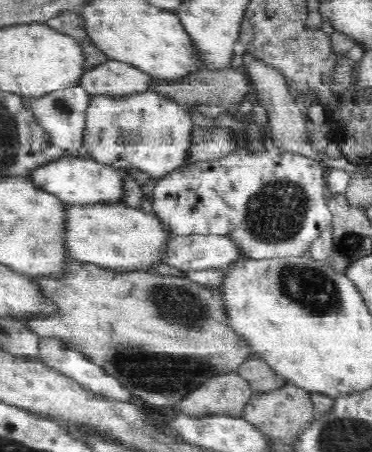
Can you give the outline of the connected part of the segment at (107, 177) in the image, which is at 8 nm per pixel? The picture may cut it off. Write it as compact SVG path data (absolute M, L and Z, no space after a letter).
M73 154L68 158L60 158L50 162L44 167L39 167L30 178L34 186L56 194L66 204L72 205L94 205L94 204L118 204L126 197L125 173L111 165L100 163L93 158L77 157Z

